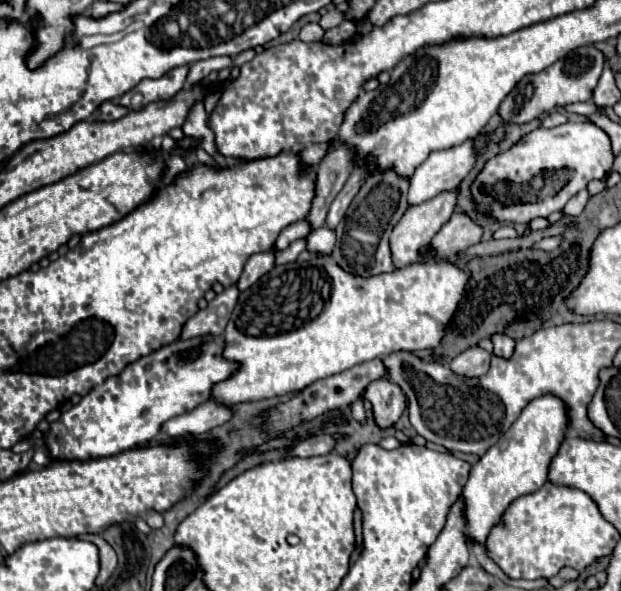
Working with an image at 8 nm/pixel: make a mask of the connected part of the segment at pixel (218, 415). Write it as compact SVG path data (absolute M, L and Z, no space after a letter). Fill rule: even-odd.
M208 400L200 406L196 406L192 412L180 414L170 418L162 424L162 432L168 438L182 438L182 436L198 436L204 434L216 426L222 426L230 420L230 408L220 406L216 400Z

